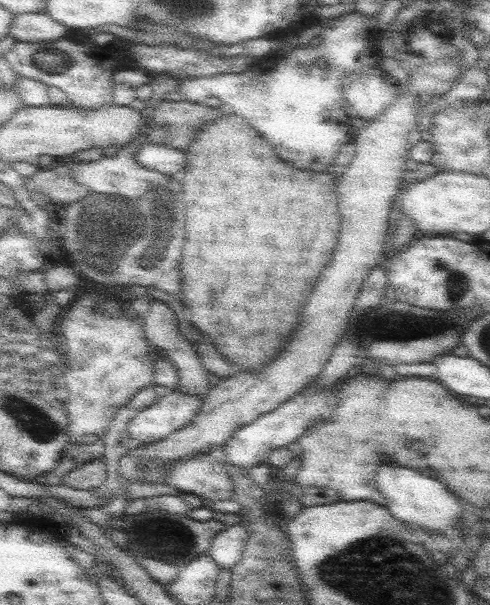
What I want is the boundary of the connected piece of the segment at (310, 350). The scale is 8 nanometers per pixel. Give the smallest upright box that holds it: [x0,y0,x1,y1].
[119,52,463,493]

